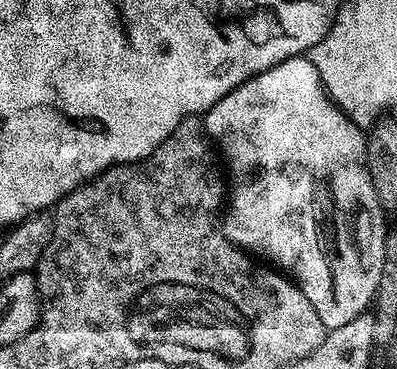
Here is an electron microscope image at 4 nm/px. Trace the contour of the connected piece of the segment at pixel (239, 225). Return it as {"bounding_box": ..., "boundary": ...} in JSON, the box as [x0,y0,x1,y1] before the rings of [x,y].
{"bounding_box":[203,56,381,331],"boundary":[[[301,56],[291,58],[250,80],[246,80],[237,90],[222,96],[218,104],[211,106],[203,115],[204,129],[209,138],[218,144],[222,155],[223,165],[226,167],[226,178],[230,189],[226,194],[228,211],[222,214],[222,229],[224,235],[245,252],[251,252],[261,259],[267,260],[273,267],[279,268],[296,287],[303,292],[306,300],[314,304],[314,312],[318,312],[318,320],[322,320],[325,331],[342,328],[342,324],[350,324],[354,316],[365,313],[374,302],[374,268],[372,272],[372,214],[381,213],[378,196],[372,192],[372,181],[368,171],[368,144],[366,134],[361,127],[355,126],[351,118],[347,118],[340,111],[324,90],[322,80],[318,76],[318,68],[311,57]]]}

